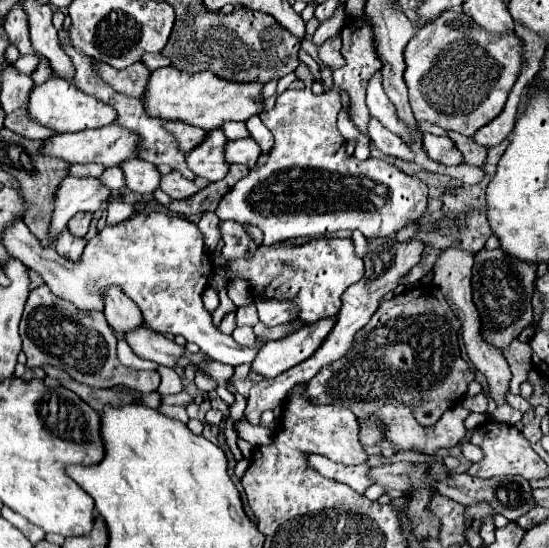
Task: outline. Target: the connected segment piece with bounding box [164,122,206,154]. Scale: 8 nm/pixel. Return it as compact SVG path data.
M164 122L168 132L174 132L178 146L182 148L184 154L188 154L192 148L196 148L204 138L206 138L206 130L190 126L186 122Z

